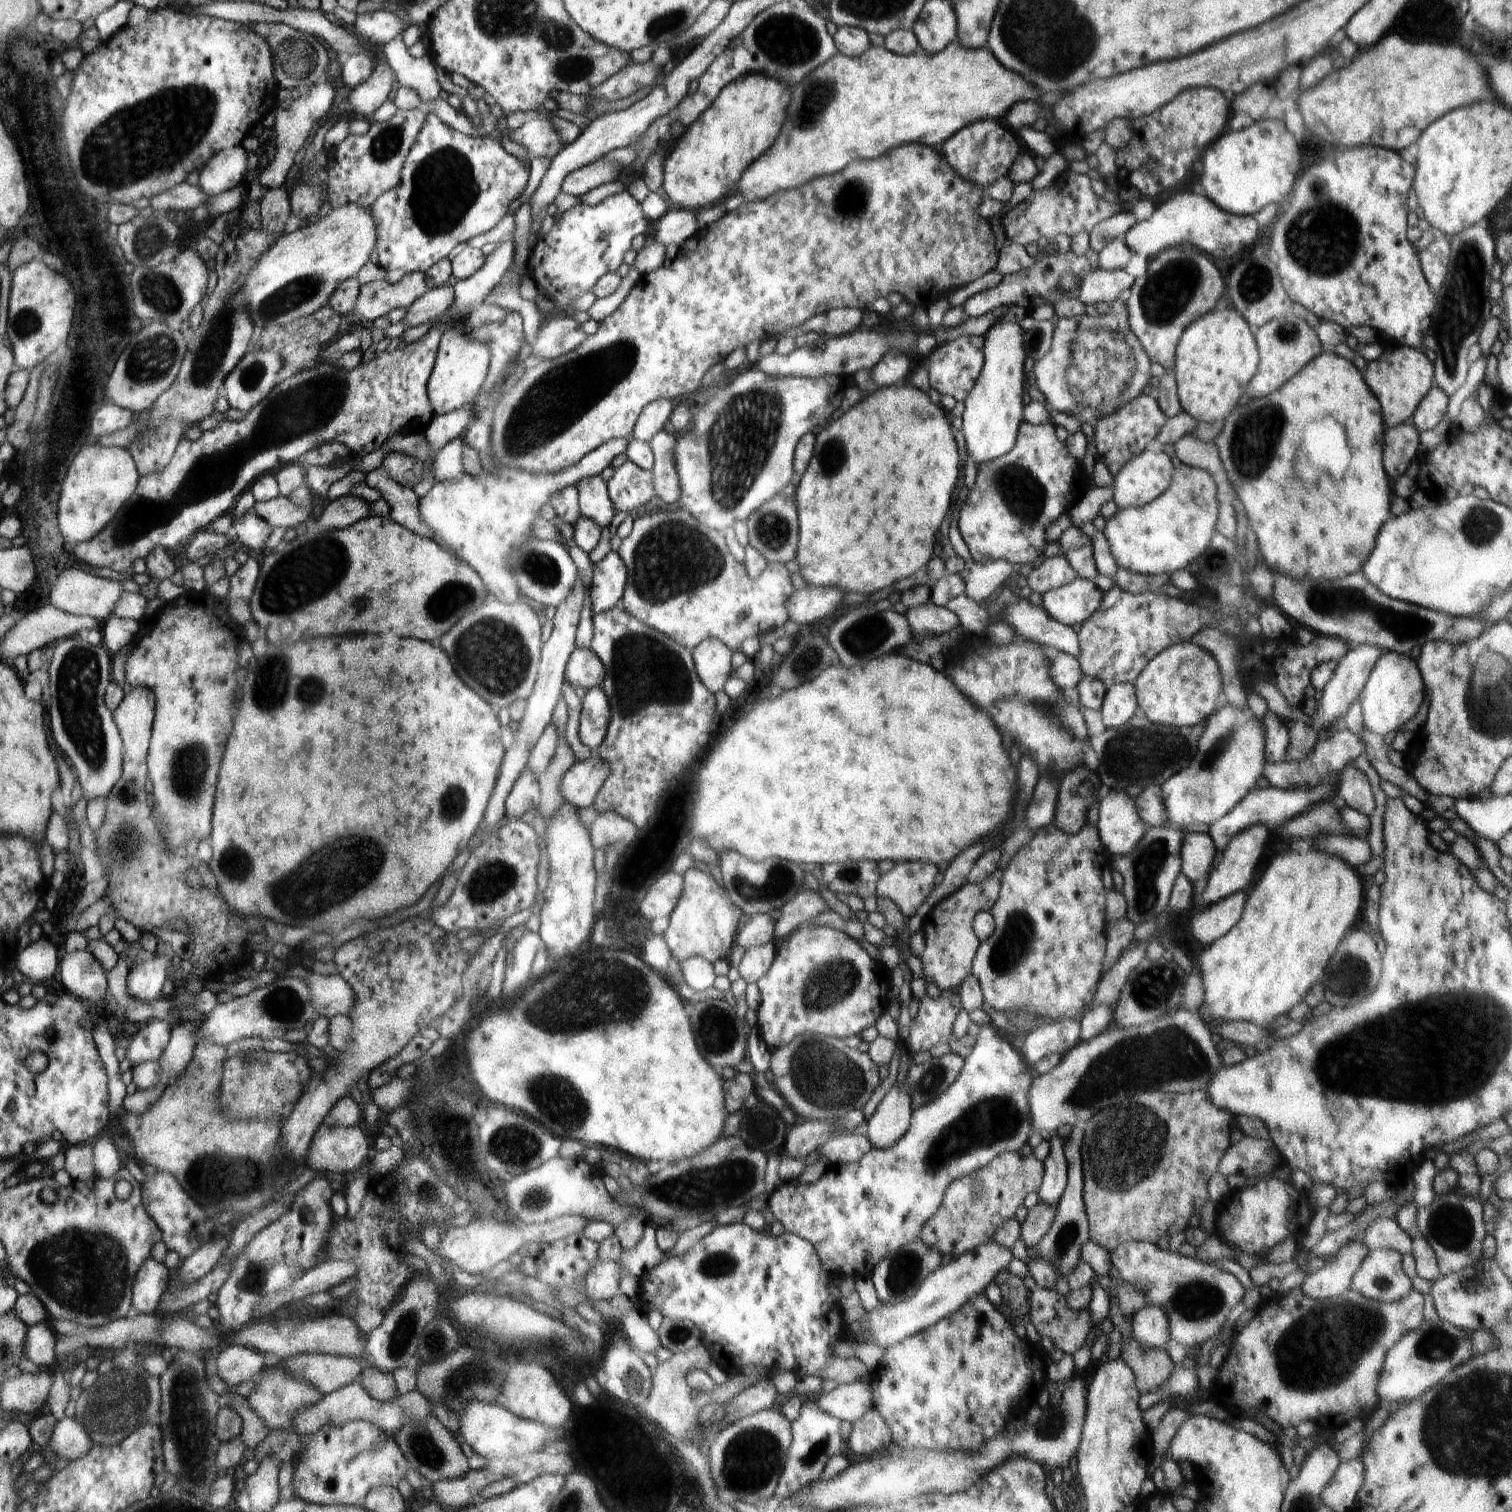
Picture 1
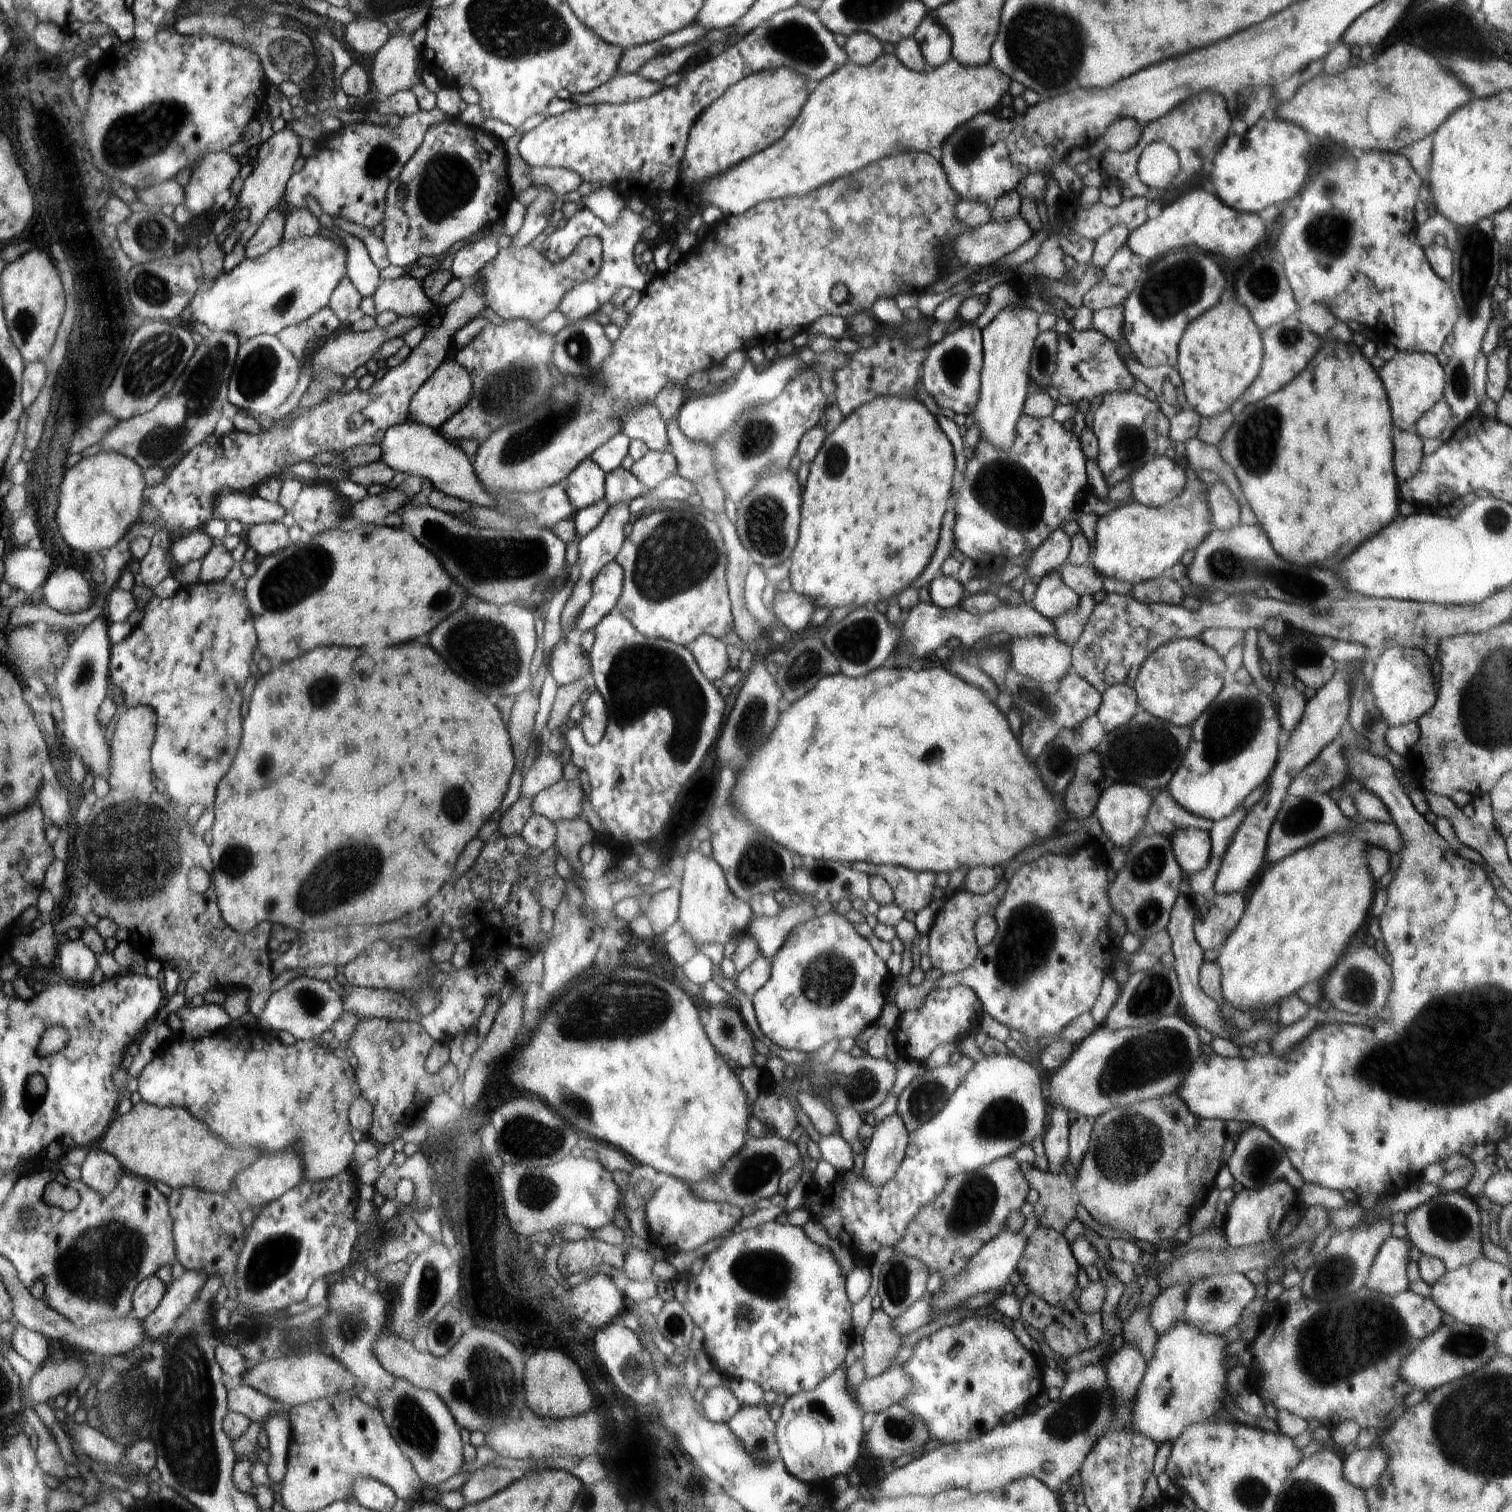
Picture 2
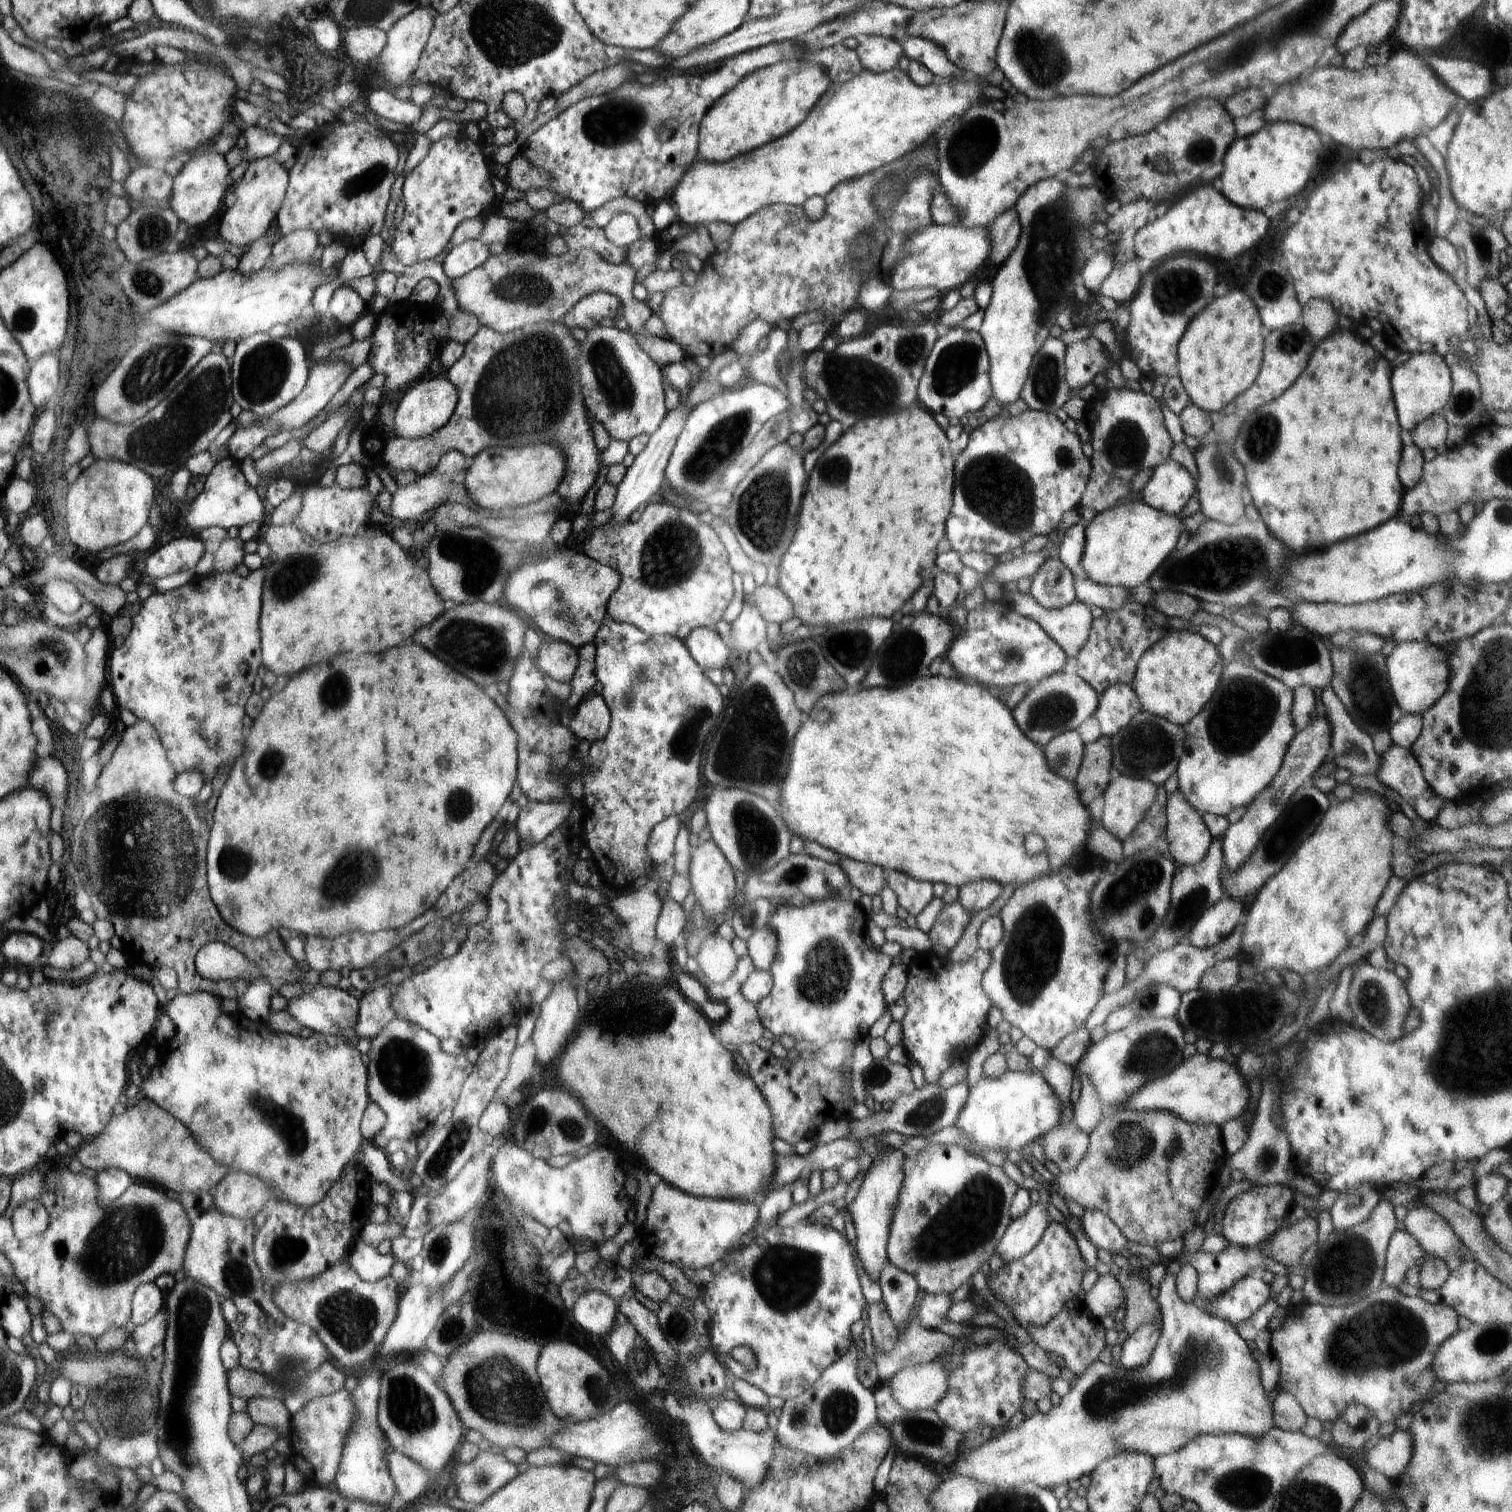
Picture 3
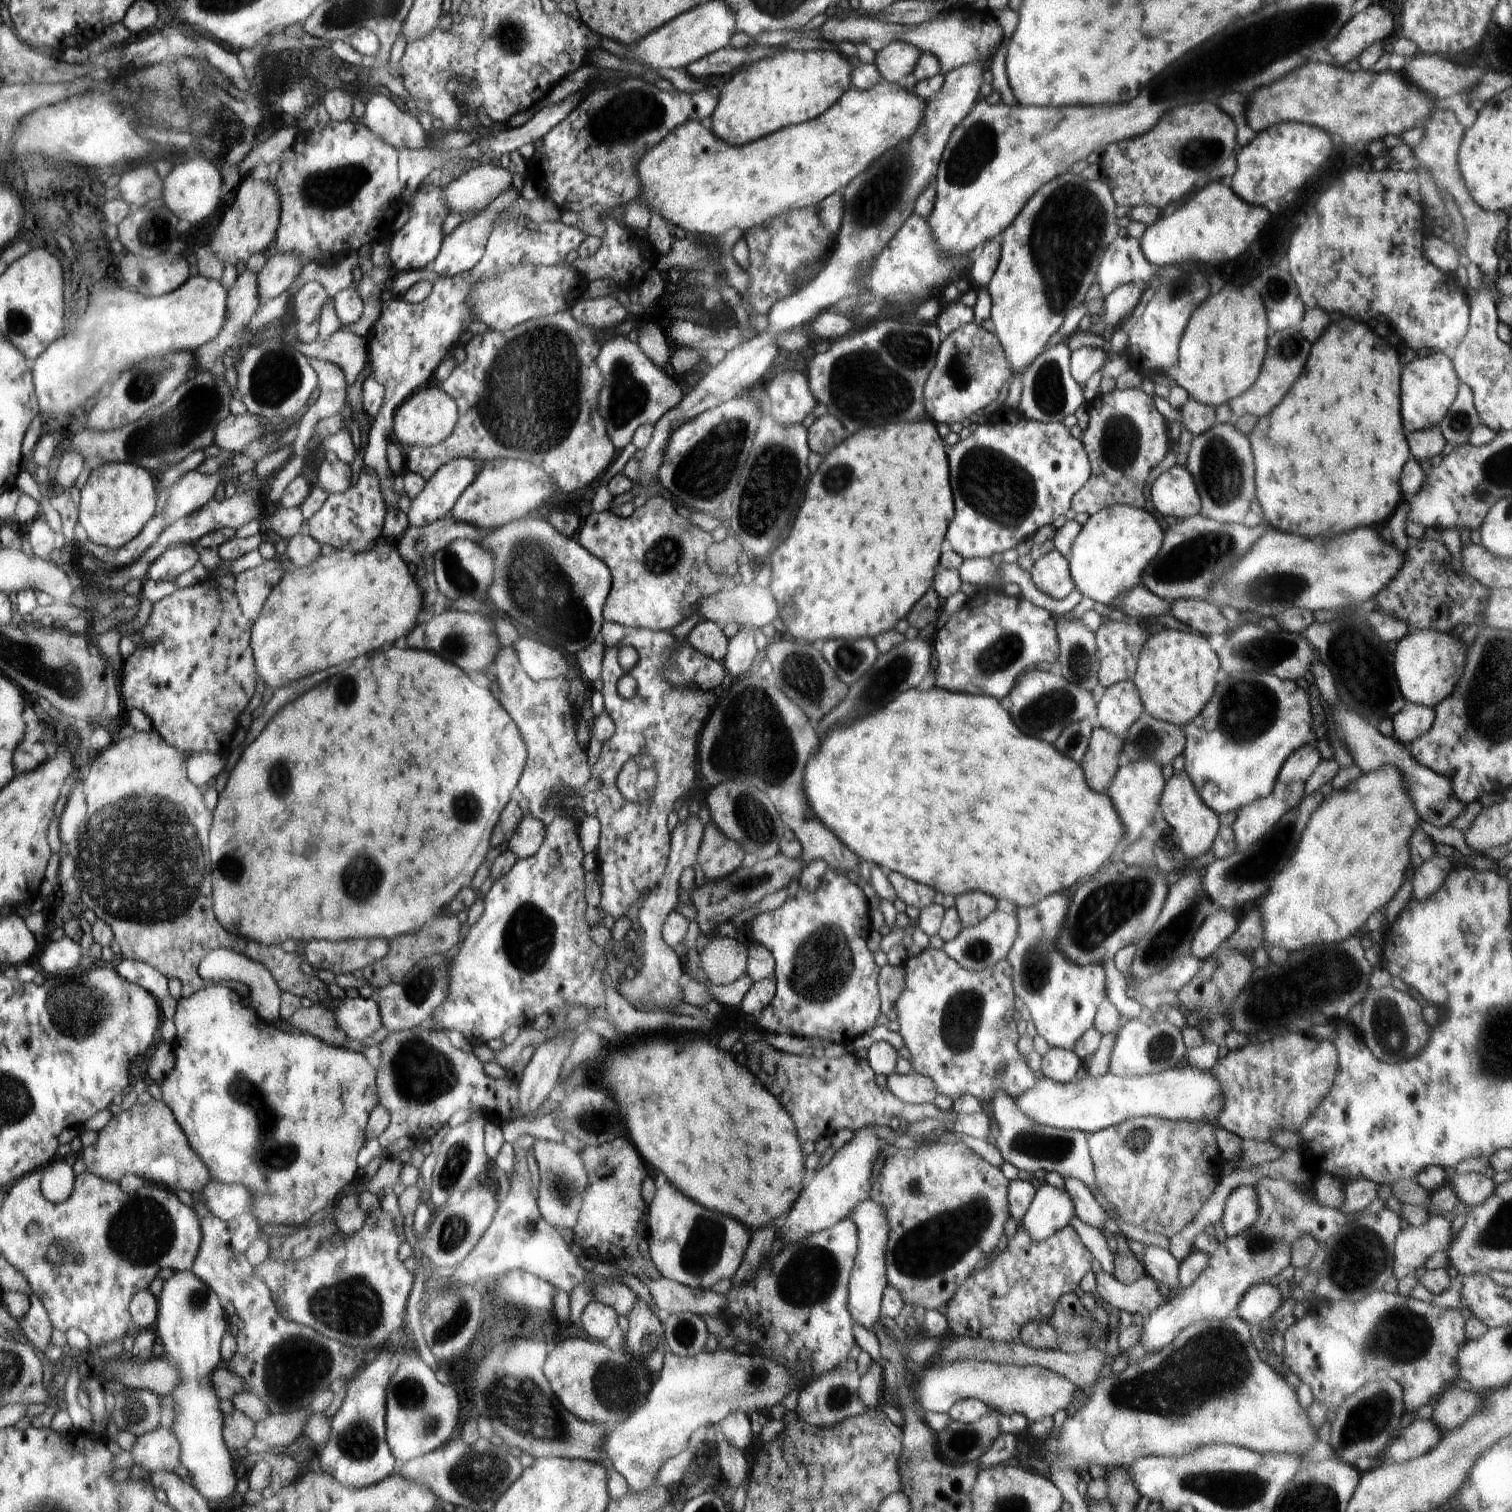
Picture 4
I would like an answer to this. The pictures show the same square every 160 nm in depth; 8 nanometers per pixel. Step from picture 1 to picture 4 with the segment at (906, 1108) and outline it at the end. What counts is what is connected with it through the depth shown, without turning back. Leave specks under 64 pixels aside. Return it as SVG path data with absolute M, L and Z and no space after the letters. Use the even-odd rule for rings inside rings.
M866 1198L858 1206L854 1206L848 1219L858 1230L858 1252L854 1258L848 1290L848 1312L854 1318L854 1322L862 1325L866 1330L872 1331L874 1324L878 1324L878 1320L880 1320L881 1300L884 1290L888 1286L886 1248L890 1224L886 1220L886 1212L884 1212L882 1204L874 1202L872 1198Z

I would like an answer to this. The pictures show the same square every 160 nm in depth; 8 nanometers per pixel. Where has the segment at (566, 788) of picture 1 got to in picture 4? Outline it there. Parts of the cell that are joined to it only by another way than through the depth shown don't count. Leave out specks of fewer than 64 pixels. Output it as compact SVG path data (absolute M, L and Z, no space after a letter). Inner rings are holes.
M529 814L522 818L518 824L512 838L509 841L509 851L511 851L517 859L526 859L533 856L543 844L546 834L546 828L542 821L536 816Z

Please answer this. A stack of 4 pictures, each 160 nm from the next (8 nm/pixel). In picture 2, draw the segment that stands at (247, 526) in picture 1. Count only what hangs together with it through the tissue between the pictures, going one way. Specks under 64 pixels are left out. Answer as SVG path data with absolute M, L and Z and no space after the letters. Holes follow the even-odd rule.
M263 523L245 528L245 542L258 555L274 554L290 543L288 528L282 523Z

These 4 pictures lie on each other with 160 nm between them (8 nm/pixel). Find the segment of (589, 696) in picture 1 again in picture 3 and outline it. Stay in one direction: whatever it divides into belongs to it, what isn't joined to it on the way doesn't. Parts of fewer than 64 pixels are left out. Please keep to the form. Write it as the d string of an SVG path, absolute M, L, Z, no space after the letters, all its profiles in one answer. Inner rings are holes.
M599 693L584 699L574 709L573 715L568 730L586 745L606 737L610 727L611 713Z

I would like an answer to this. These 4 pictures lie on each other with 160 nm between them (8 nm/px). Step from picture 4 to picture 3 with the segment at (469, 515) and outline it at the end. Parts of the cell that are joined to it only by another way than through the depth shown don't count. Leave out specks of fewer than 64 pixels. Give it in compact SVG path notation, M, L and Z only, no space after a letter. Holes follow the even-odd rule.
M552 444L492 446L468 461L464 484L476 506L496 512L505 506L526 506L557 492L566 474L567 456Z

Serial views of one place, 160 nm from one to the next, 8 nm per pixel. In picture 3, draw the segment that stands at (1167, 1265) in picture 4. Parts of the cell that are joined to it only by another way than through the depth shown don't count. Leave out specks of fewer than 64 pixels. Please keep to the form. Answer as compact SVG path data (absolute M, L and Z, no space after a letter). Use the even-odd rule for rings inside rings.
M1167 1274L1160 1284L1157 1300L1161 1313L1160 1338L1145 1366L1138 1370L1124 1370L1097 1359L1077 1377L1058 1406L1052 1406L1046 1414L1036 1412L1025 1416L1015 1428L1000 1429L978 1448L962 1454L952 1465L952 1472L996 1488L1033 1483L1052 1490L1056 1484L1091 1476L1096 1466L1120 1452L1140 1452L1156 1459L1180 1450L1200 1434L1256 1436L1275 1428L1274 1404L1264 1392L1258 1361L1251 1356L1249 1344L1238 1336L1234 1325L1199 1310L1194 1303L1182 1302L1176 1294L1174 1280L1175 1276Z

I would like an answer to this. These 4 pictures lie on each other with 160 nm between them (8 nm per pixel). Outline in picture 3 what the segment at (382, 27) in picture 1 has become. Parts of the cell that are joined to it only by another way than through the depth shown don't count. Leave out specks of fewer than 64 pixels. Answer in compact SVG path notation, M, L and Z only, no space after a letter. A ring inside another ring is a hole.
M370 26L348 29L343 35L343 44L350 58L364 64L377 60L386 42L387 34Z

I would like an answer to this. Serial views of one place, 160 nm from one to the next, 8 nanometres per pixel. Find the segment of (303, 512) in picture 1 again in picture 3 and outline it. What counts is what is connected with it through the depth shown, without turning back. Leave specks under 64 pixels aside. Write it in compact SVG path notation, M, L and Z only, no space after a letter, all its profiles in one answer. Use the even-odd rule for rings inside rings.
M227 457L215 464L210 475L204 476L205 484L202 492L191 503L190 508L183 508L179 522L179 532L198 536L201 531L211 527L221 527L228 531L232 526L242 528L244 524L260 523L264 516L264 504L256 490L242 476L240 464L236 459Z

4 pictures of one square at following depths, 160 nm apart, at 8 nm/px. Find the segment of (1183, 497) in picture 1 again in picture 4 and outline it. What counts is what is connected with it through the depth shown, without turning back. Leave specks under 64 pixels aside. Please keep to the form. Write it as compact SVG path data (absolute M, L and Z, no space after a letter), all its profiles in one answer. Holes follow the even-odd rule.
M1116 505L1092 515L1072 546L1068 563L1072 581L1087 601L1109 605L1123 593L1141 584L1144 568L1156 558L1164 530L1145 509Z

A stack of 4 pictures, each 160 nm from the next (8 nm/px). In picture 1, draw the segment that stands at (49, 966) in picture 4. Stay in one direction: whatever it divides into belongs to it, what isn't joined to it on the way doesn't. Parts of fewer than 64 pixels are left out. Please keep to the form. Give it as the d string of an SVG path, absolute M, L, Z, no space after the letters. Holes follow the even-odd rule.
M88 948L66 953L60 964L59 975L70 995L90 1004L104 1000L107 974Z

